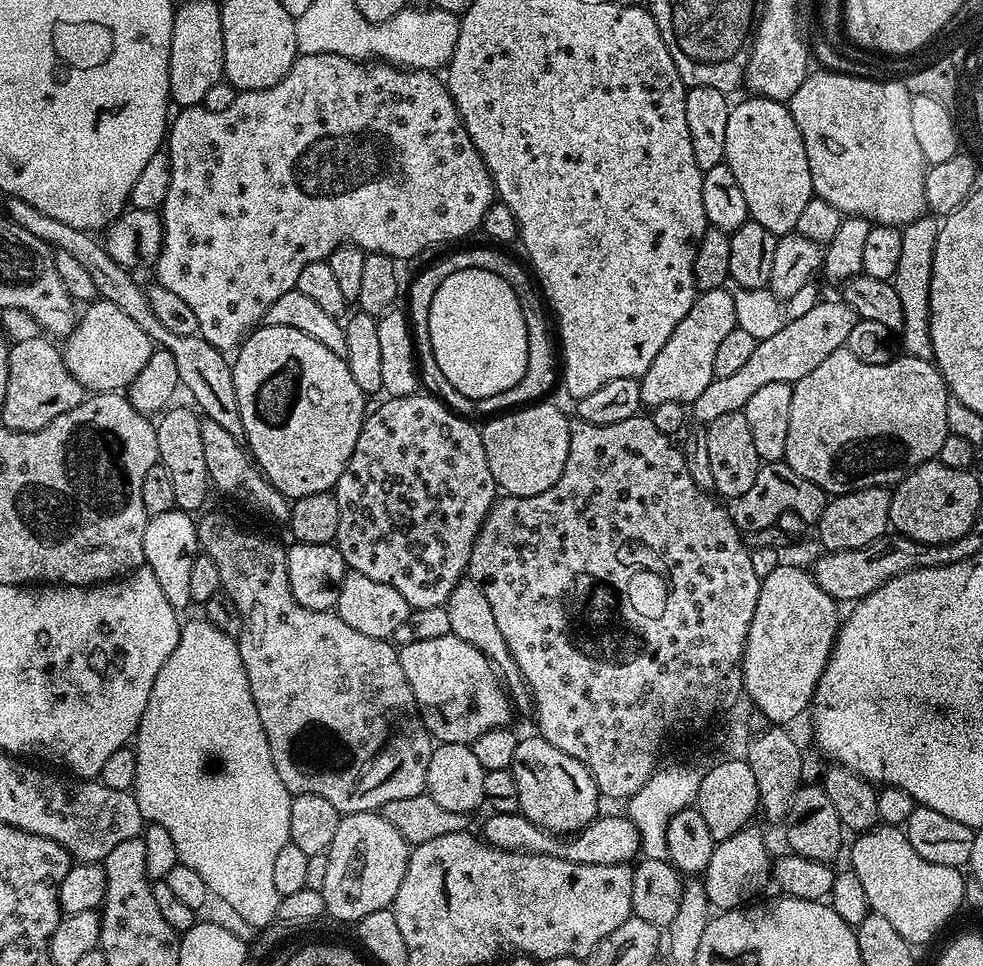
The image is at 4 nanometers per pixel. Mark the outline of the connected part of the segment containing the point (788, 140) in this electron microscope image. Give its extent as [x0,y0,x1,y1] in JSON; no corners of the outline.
[724,94,814,238]

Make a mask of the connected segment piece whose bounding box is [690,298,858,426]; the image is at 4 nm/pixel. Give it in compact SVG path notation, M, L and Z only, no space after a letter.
M820 298L810 310L803 310L799 315L794 317L789 324L788 321L781 323L778 334L770 334L770 338L757 340L754 354L750 354L750 358L735 374L730 374L727 378L713 378L710 386L706 386L706 390L702 390L702 394L698 394L696 401L690 405L691 419L693 416L696 419L693 421L707 426L712 423L714 418L722 418L722 414L743 412L746 402L750 402L750 397L761 386L766 386L766 382L786 382L794 386L802 378L806 378L806 374L810 374L810 370L822 366L822 362L826 358L830 358L830 354L834 354L834 350L845 347L853 339L852 331L855 330L856 324L858 325L856 311L840 298L836 298L836 300Z

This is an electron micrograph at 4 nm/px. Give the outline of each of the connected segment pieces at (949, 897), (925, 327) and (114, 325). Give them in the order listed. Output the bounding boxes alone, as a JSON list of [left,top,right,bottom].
[[850,824,965,946],[891,214,941,356],[62,299,154,394]]

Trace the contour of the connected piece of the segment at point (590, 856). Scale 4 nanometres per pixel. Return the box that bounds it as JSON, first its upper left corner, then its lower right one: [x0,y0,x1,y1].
[482,812,640,866]

